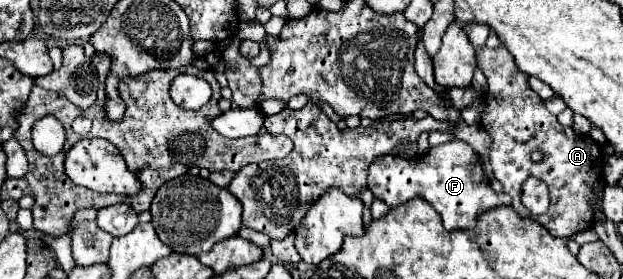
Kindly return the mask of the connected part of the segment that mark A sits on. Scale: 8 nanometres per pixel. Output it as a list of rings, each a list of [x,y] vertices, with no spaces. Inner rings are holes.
[[[500,45],[498,49],[480,47],[476,49],[476,57],[478,67],[488,79],[488,91],[482,97],[484,115],[480,119],[480,125],[492,137],[492,171],[494,177],[502,183],[504,193],[512,197],[512,207],[522,217],[532,217],[520,203],[518,195],[518,187],[522,187],[522,183],[532,175],[544,181],[550,191],[548,213],[534,217],[536,221],[540,221],[540,225],[544,225],[554,237],[570,237],[578,231],[588,229],[592,225],[596,207],[594,195],[600,193],[596,191],[600,181],[600,147],[592,141],[590,135],[580,135],[574,129],[560,125],[556,117],[544,109],[542,99],[528,87],[528,75],[516,69],[514,57],[504,45]],[[532,151],[542,153],[542,159],[538,163],[530,159]]]

